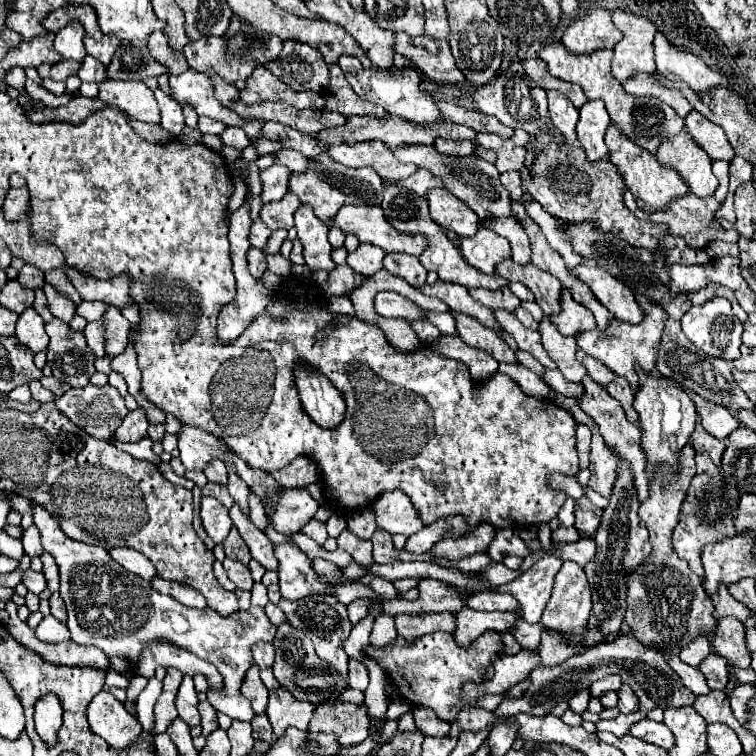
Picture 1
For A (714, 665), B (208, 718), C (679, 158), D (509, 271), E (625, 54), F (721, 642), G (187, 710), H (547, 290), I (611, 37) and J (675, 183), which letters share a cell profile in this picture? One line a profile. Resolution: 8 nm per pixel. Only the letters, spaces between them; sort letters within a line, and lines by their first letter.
A
B
C
D H
E
F
G
I
J

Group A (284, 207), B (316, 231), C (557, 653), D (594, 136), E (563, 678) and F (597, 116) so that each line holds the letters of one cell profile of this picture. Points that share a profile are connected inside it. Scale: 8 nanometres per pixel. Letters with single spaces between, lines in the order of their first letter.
A
B
C
D F
E

